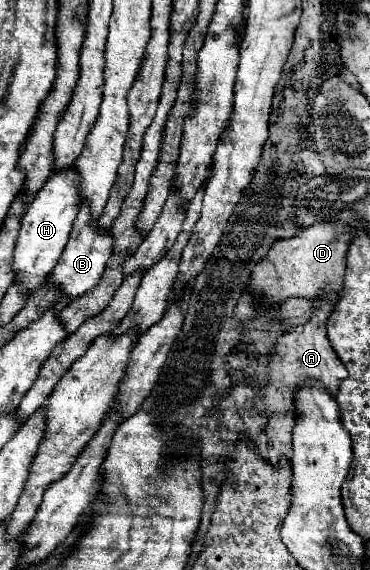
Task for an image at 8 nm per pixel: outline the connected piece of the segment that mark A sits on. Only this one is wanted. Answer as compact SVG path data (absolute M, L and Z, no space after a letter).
M329 294L327 298L317 298L315 302L319 306L319 312L315 312L307 324L297 326L291 332L283 334L279 338L277 352L269 358L269 386L263 394L263 402L269 412L269 424L265 434L267 434L267 446L269 446L269 462L273 466L277 466L281 458L291 460L291 430L297 420L297 408L295 408L297 388L301 388L305 380L315 380L323 384L323 388L329 394L337 394L339 382L347 378L347 370L341 364L341 360L337 360L337 354L333 352L325 332L327 318L337 302L337 296Z

